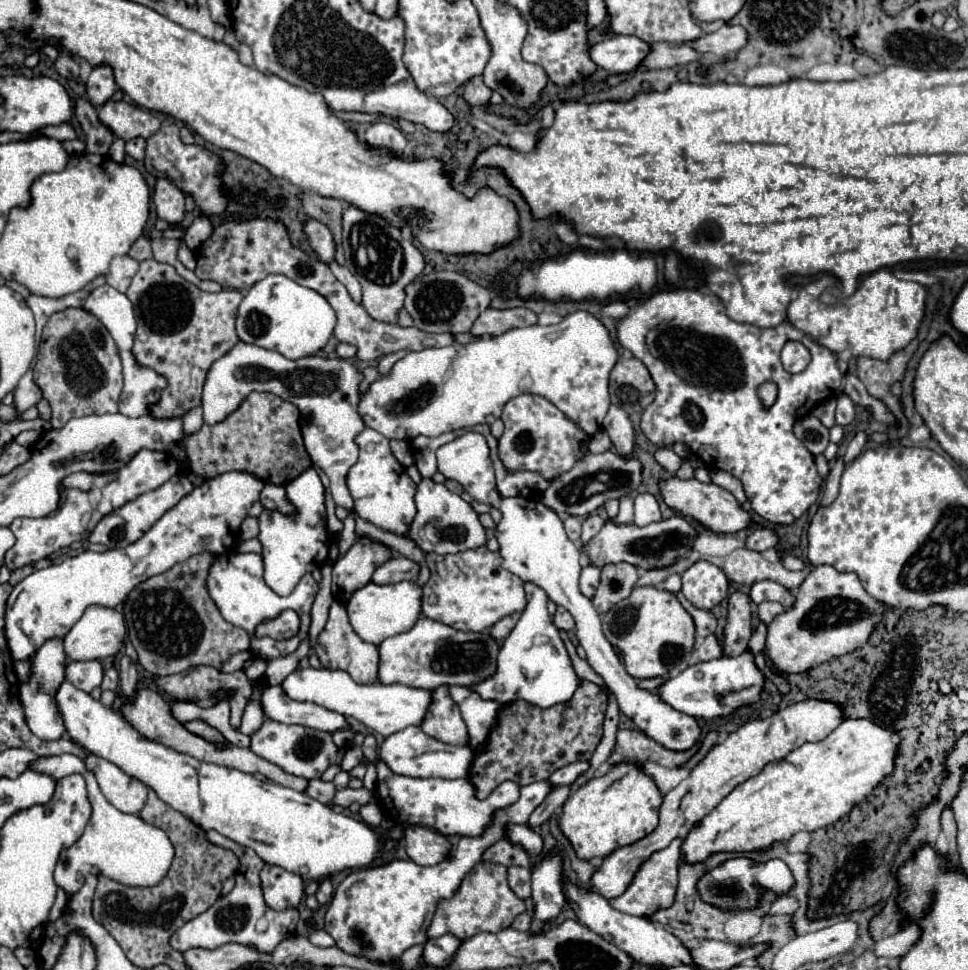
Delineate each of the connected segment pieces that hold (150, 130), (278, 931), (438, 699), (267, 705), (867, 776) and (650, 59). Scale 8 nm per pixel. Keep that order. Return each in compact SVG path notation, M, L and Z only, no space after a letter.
M110 100L98 110L100 110L100 122L106 128L110 128L110 132L116 138L122 138L126 142L138 136L148 138L160 128L160 120L152 112L134 104Z
M210 830L206 834L208 834L208 840L212 844L228 848L238 856L240 868L236 874L236 886L232 888L230 894L220 896L216 900L216 904L210 906L206 912L202 912L194 920L186 922L182 926L182 930L174 932L174 936L170 938L172 948L178 952L186 952L190 948L210 948L212 950L212 948L218 948L218 946L228 944L228 942L238 942L238 944L254 946L260 952L272 952L284 938L294 936L296 924L300 918L298 910L286 908L286 910L278 912L278 910L268 908L268 904L264 902L262 884L260 884L260 870L264 868L264 860L252 848L242 848L240 844L224 838L222 834L218 834L214 830Z
M438 686L432 692L432 702L422 722L422 730L446 744L468 744L466 724L460 716L456 702L450 696L448 686Z
M266 686L262 690L262 710L270 720L284 724L300 724L330 734L350 728L348 720L342 714L326 710L312 702L296 702L288 698L280 686Z
M844 720L836 730L832 730L824 740L814 744L802 744L786 758L768 764L758 776L736 786L710 814L706 814L700 824L696 824L680 846L684 864L706 862L716 852L756 852L770 850L772 844L786 844L796 832L814 832L836 822L840 816L848 814L854 804L864 800L876 784L892 772L896 756L896 744L892 742L892 732L884 730L868 720Z
M652 42L648 46L650 46L650 52L640 62L640 66L644 68L672 68L672 66L688 64L700 58L700 54L690 44Z

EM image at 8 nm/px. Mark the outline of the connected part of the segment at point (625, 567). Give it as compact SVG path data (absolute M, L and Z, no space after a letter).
M628 562L606 564L602 568L600 586L592 598L598 614L606 614L616 602L628 598L636 580L638 580L638 568L636 566L632 566Z

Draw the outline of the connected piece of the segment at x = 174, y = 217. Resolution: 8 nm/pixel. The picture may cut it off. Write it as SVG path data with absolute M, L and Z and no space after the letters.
M158 178L152 200L156 206L158 218L166 220L168 224L182 222L182 218L184 218L184 194L168 178Z

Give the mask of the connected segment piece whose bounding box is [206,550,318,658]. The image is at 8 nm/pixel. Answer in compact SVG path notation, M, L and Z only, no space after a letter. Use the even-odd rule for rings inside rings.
M226 552L220 558L216 558L208 570L208 594L214 600L214 604L218 606L220 614L224 616L224 620L228 620L234 626L244 628L250 636L252 636L252 650L256 654L262 654L266 658L278 658L278 656L286 656L290 652L294 652L298 648L298 644L306 638L308 628L310 628L310 608L314 602L314 596L318 592L318 584L312 578L312 574L304 574L300 578L300 582L296 584L296 588L292 590L290 596L278 596L276 592L272 592L266 582L264 582L264 562L260 554L250 554L250 552ZM282 610L294 610L300 616L300 632L288 640L272 640L272 638L256 638L254 628L268 618L278 616Z

